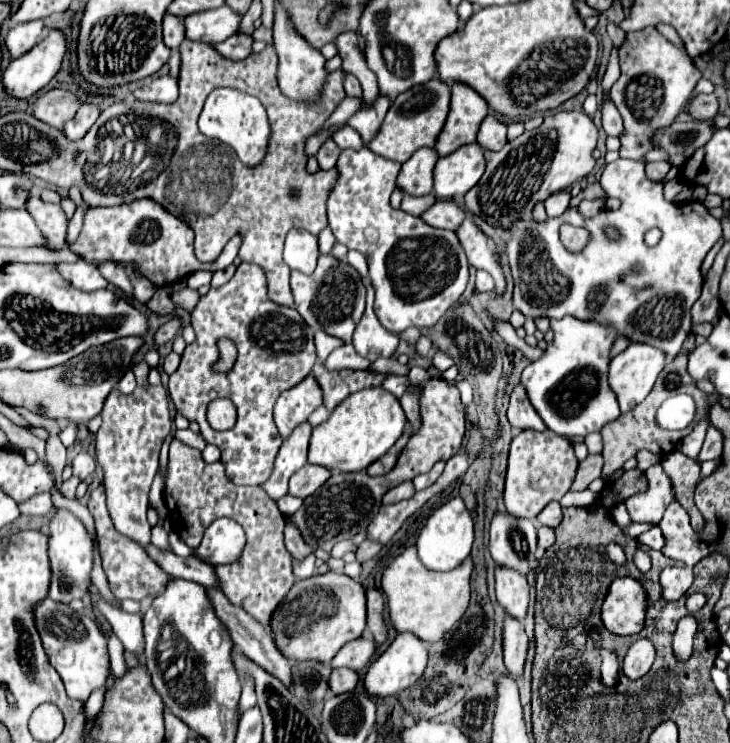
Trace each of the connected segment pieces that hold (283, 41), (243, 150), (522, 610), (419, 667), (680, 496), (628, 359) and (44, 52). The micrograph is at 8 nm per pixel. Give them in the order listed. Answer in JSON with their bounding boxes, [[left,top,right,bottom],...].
[[274,1,328,101],[198,89,270,165],[496,565,528,619],[364,635,428,697],[662,451,704,531],[608,343,664,413],[2,31,66,99]]

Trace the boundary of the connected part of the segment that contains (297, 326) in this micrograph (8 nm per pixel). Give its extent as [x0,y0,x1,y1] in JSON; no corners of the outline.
[168,263,318,485]

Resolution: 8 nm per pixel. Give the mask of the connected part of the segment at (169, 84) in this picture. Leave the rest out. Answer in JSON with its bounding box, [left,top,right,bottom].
[136,75,178,103]

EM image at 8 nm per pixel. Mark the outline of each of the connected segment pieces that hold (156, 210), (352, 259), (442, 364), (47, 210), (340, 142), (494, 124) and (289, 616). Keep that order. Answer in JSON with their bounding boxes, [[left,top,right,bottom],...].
[[70,199,242,287],[348,251,368,277],[431,351,454,371],[28,195,68,249],[332,125,364,149],[476,115,506,151],[270,571,366,663]]

